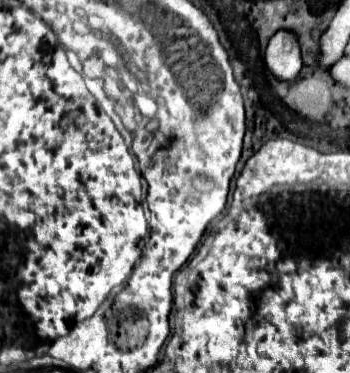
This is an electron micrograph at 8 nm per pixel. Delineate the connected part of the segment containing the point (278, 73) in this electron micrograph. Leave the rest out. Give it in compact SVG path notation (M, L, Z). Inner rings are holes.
M279 30L265 50L265 68L269 74L279 82L291 82L297 78L303 62L301 62L301 50L297 44L297 38L293 32Z

